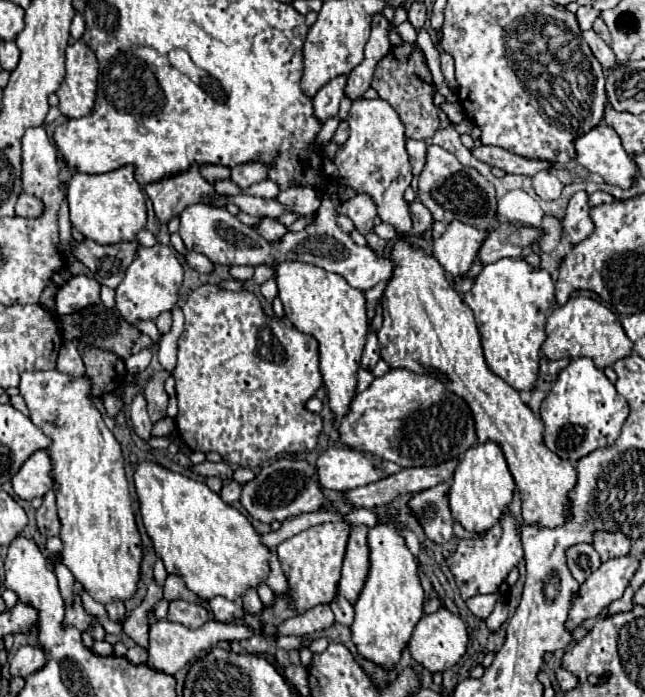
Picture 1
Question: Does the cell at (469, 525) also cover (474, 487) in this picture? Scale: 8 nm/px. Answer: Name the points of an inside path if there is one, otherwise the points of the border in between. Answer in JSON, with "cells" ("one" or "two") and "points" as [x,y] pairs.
{"cells":"one","points":[[481,506]]}

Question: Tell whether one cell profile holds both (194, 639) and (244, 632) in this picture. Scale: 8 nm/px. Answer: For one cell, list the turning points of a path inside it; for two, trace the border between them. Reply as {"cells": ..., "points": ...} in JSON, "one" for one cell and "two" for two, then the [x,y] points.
{"cells":"one","points":[[201,641]]}

